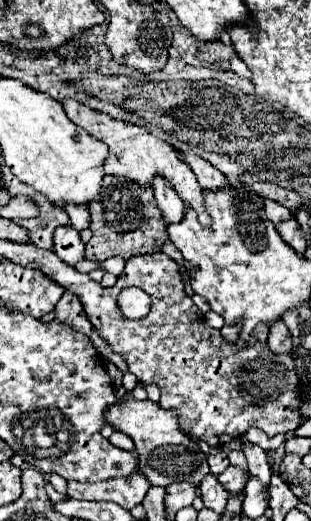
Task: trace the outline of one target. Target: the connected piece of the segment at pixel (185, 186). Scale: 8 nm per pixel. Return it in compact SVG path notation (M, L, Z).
M64 98L60 104L64 106L68 118L72 118L78 126L82 126L94 138L98 138L104 144L108 144L108 160L104 162L104 172L106 174L126 176L126 178L130 178L130 180L134 180L138 184L152 184L154 174L160 172L166 180L170 180L174 184L178 196L198 212L200 222L204 226L210 224L210 216L204 210L202 188L200 188L194 172L188 168L188 164L184 164L178 158L178 152L168 142L156 138L154 134L150 134L142 126L128 124L128 122L122 122L122 120L114 120L110 114L104 114L104 112L98 112L98 110L94 110L90 106L84 106L78 100L74 100L74 98Z

